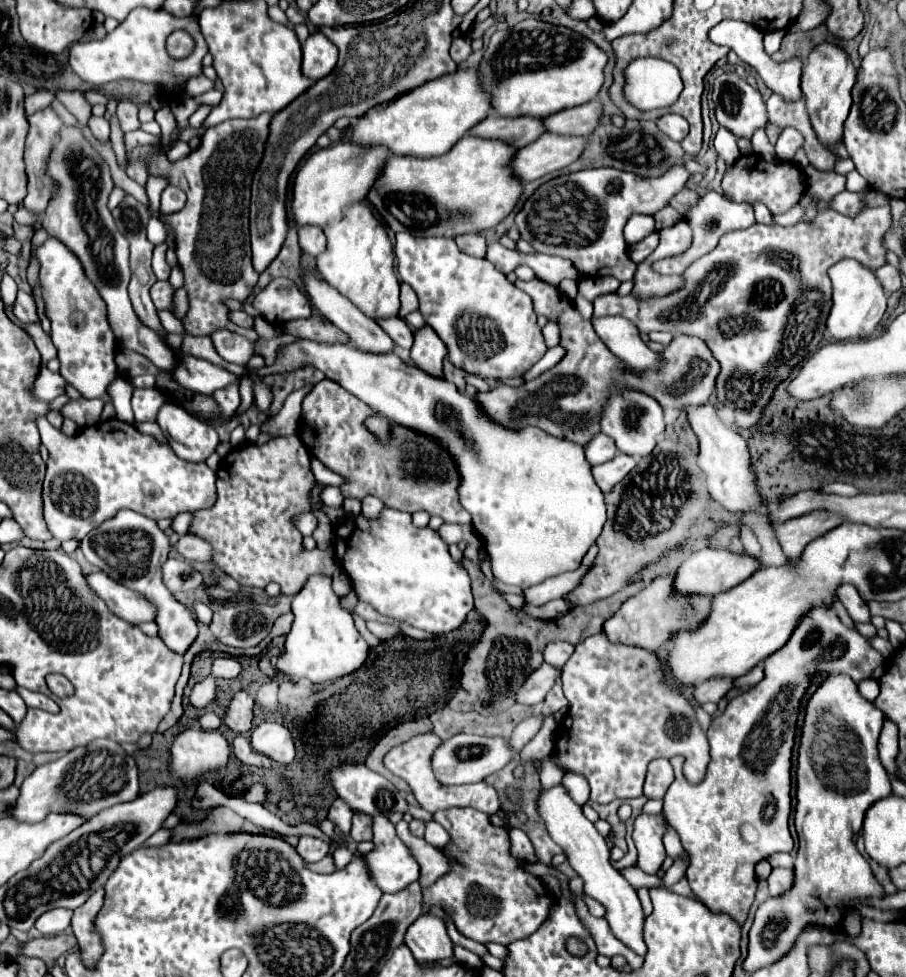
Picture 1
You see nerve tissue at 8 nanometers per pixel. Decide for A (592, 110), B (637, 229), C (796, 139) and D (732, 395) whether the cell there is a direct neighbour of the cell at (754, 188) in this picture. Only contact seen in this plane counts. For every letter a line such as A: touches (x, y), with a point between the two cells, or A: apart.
A: apart
B: apart
C: touches (782, 160)
D: touches (805, 179)

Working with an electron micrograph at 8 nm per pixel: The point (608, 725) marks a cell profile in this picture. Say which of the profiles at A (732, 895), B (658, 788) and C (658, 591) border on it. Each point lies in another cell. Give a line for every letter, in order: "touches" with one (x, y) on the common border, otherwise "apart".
A: touches (684, 762)
B: touches (647, 769)
C: touches (625, 643)

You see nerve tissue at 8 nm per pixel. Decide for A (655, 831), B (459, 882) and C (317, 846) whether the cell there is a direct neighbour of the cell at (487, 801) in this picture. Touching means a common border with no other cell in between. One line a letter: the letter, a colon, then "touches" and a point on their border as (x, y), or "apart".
A: apart
B: touches (464, 806)
C: apart

